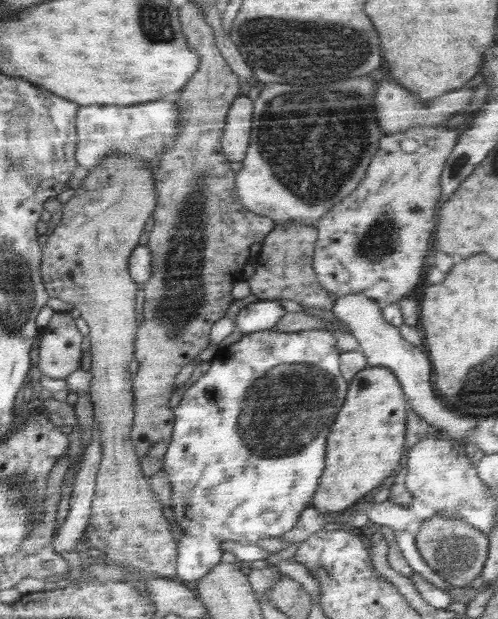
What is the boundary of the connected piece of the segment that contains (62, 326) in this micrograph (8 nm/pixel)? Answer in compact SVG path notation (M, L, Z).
M69 311L54 314L41 335L39 363L43 374L65 379L79 369L81 363L81 333L77 331Z

